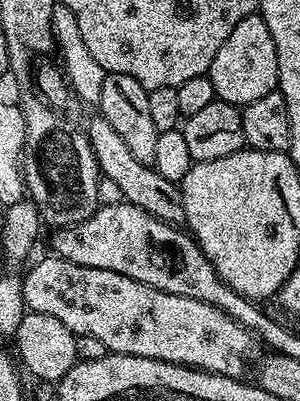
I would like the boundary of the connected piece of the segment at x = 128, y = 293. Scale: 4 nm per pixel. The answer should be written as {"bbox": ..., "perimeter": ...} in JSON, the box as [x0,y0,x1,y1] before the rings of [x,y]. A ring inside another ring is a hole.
{"bbox":[22,257,256,380],"perimeter":[[[59,257],[51,258],[40,260],[30,272],[25,272],[22,292],[29,310],[57,317],[62,324],[68,325],[68,329],[72,329],[74,335],[97,337],[106,346],[107,352],[115,355],[152,357],[185,367],[199,367],[201,371],[227,375],[229,379],[241,380],[245,376],[242,374],[246,371],[250,350],[256,344],[255,336],[220,308],[190,297],[161,292],[160,289],[141,284],[140,281],[109,269],[89,268]]]}

